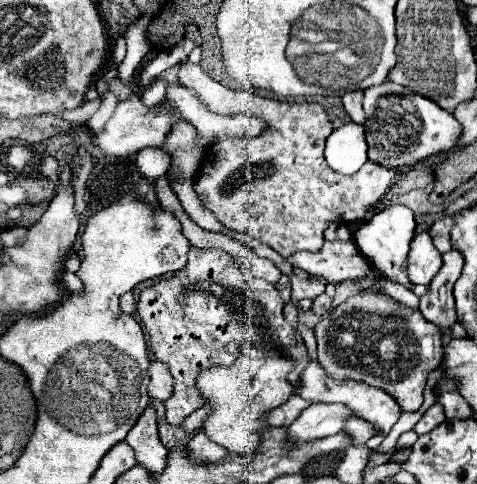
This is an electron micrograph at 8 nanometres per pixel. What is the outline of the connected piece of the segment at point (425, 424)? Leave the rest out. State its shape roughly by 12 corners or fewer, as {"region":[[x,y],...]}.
{"region":[[436,402],[424,412],[414,430],[422,436],[446,422]]}

